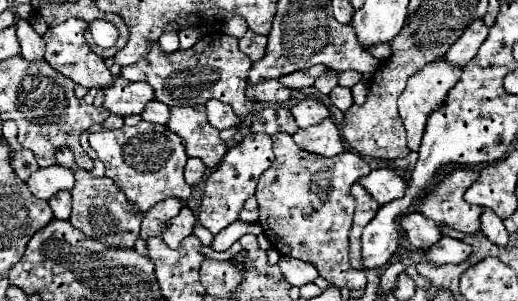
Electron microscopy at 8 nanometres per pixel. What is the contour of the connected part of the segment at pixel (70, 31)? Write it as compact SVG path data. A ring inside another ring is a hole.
M68 19L62 25L48 27L48 31L44 33L44 41L46 41L46 55L44 55L44 59L56 71L60 71L62 75L66 75L68 79L72 79L74 83L78 83L82 87L100 87L100 89L110 87L114 75L104 65L104 59L88 49L88 45L84 41L84 31L86 29L88 29L88 25L82 23L82 19Z

